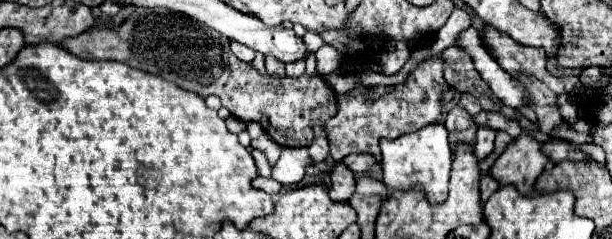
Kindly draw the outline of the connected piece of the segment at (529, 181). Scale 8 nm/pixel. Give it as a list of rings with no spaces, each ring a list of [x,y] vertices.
[[[522,129],[520,137],[512,139],[506,151],[492,165],[492,175],[500,179],[502,185],[510,183],[524,195],[534,193],[536,179],[548,165],[548,155],[542,151],[542,143],[534,133]]]

